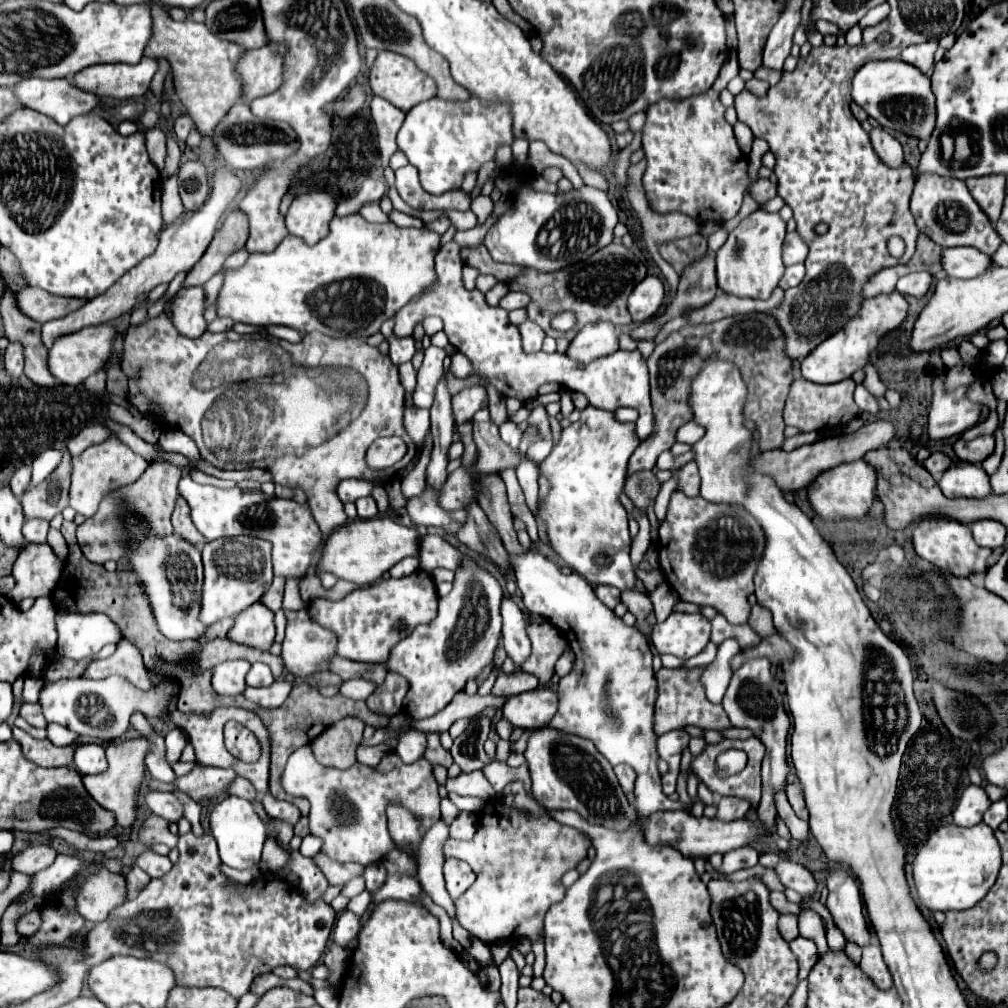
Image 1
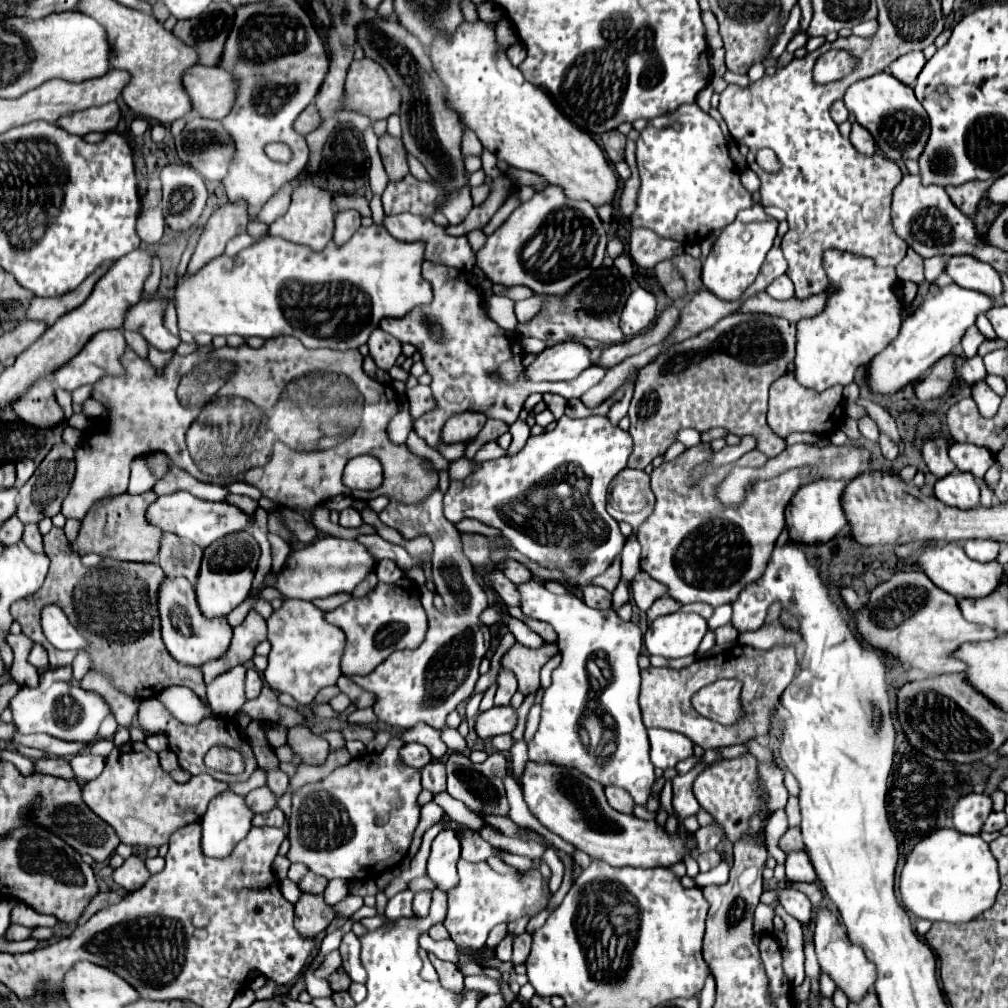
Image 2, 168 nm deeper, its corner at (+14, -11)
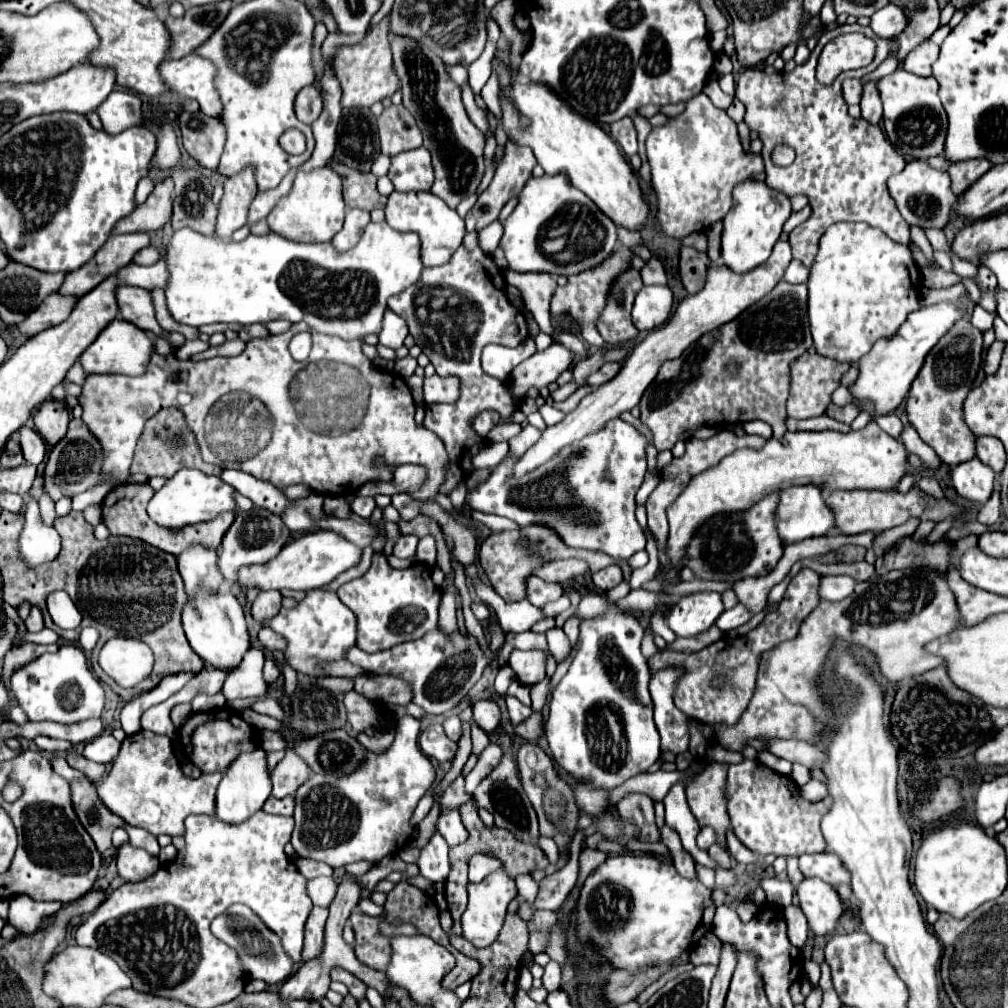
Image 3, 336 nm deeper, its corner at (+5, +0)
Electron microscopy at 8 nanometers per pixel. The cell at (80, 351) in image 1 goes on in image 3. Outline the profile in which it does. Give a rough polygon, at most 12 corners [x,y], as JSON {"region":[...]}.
{"region":[[115,319],[79,357],[83,371],[143,375],[153,341]]}

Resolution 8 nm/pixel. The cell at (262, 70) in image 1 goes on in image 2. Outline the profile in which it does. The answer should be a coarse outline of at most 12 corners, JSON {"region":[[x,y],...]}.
{"region":[[218,66],[188,68],[182,86],[202,118],[222,120],[236,82]]}

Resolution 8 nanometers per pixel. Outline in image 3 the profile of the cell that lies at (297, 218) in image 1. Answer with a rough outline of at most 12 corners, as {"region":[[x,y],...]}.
{"region":[[333,169],[297,173],[267,215],[293,241],[331,241],[347,207]]}

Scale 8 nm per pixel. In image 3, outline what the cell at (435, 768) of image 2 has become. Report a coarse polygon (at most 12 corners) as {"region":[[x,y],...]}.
{"region":[[459,775],[439,797],[441,809],[457,809],[471,797]]}

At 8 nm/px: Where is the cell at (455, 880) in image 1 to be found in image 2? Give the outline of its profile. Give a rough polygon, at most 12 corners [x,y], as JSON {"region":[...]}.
{"region":[[452,830],[432,840],[428,876],[442,892],[458,884],[460,840]]}

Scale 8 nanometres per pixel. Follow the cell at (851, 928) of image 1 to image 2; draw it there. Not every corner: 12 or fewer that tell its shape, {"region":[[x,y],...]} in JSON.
{"region":[[828,908],[816,914],[820,970],[858,1002],[874,988],[874,964],[852,946]]}

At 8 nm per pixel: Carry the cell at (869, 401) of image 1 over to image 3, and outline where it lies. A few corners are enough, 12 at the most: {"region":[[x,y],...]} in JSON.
{"region":[[895,413],[877,415],[875,423],[899,439],[901,419]]}

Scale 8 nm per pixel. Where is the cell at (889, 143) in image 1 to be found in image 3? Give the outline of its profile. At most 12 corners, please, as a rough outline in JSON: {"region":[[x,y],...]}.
{"region":[[867,83],[861,117],[879,125],[883,115],[875,83]]}

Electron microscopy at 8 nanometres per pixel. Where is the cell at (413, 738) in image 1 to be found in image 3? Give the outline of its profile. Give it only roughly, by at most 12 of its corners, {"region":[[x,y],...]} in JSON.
{"region":[[439,723],[421,731],[419,747],[427,757],[453,761],[457,743]]}

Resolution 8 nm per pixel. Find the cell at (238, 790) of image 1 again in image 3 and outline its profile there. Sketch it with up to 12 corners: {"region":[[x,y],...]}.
{"region":[[295,753],[271,771],[273,797],[287,797],[311,775]]}

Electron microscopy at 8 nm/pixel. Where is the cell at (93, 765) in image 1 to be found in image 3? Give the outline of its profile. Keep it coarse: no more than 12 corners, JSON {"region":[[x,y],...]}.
{"region":[[103,733],[85,745],[83,757],[109,765],[121,743]]}

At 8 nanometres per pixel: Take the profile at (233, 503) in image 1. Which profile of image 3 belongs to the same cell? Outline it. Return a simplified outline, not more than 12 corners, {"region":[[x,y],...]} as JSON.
{"region":[[181,469],[147,513],[163,527],[239,513],[231,485]]}

